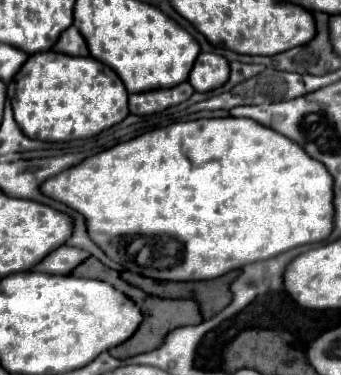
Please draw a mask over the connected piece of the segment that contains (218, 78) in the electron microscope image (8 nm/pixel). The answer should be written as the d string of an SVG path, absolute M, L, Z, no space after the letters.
M200 52L196 64L188 76L188 82L196 92L210 92L220 88L230 74L228 60L214 52Z

